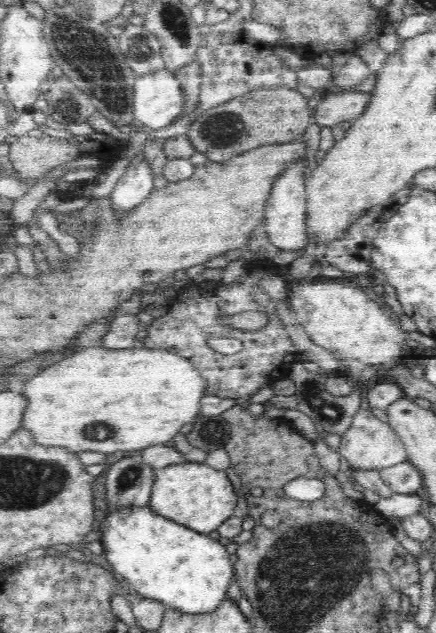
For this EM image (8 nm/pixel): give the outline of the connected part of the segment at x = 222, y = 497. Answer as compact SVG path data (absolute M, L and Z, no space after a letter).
M186 462L156 470L155 483L152 485L152 493L148 506L159 516L185 526L197 533L210 534L216 531L228 518L233 516L233 509L237 505L237 496L233 485L227 478L225 471L213 469L204 462Z

